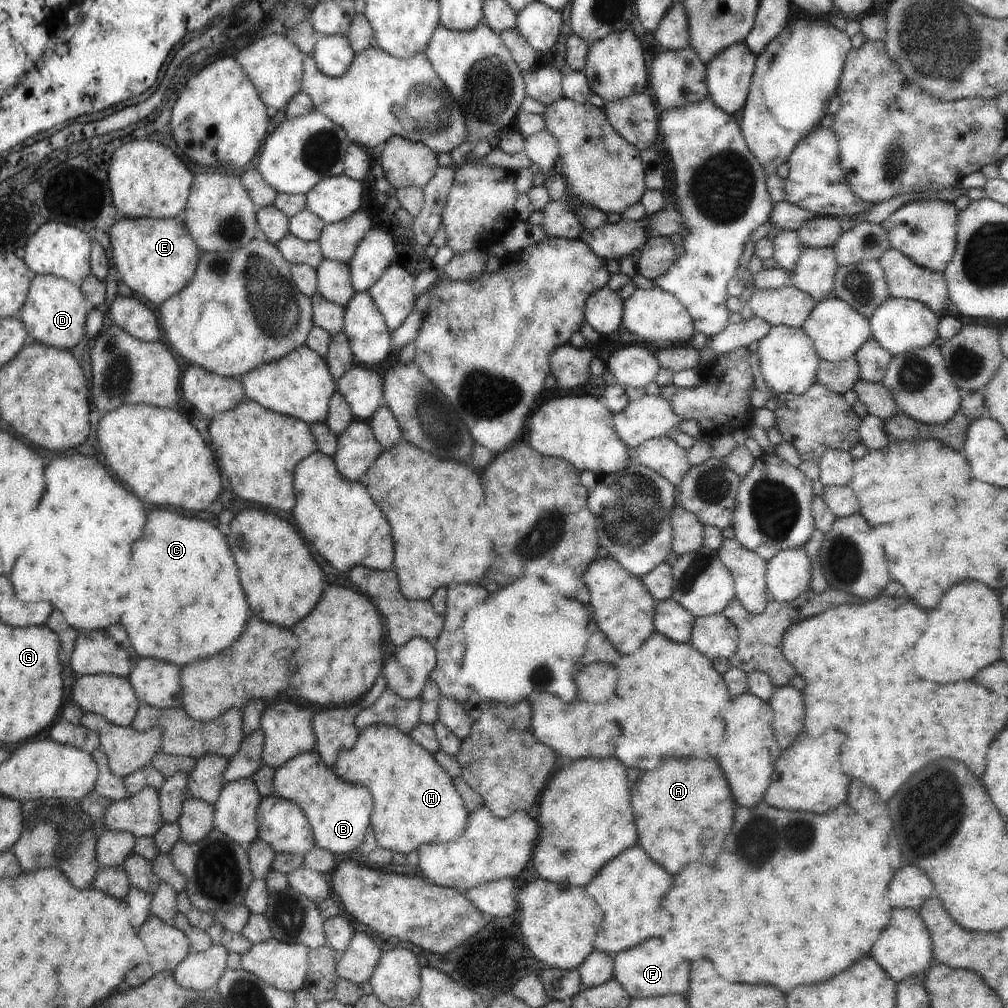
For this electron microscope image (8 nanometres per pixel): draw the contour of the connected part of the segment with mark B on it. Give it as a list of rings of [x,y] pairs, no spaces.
[[[316,751],[304,752],[278,767],[273,783],[274,796],[289,800],[303,810],[312,826],[316,846],[334,854],[344,854],[364,843],[374,798],[364,785],[342,780]]]

